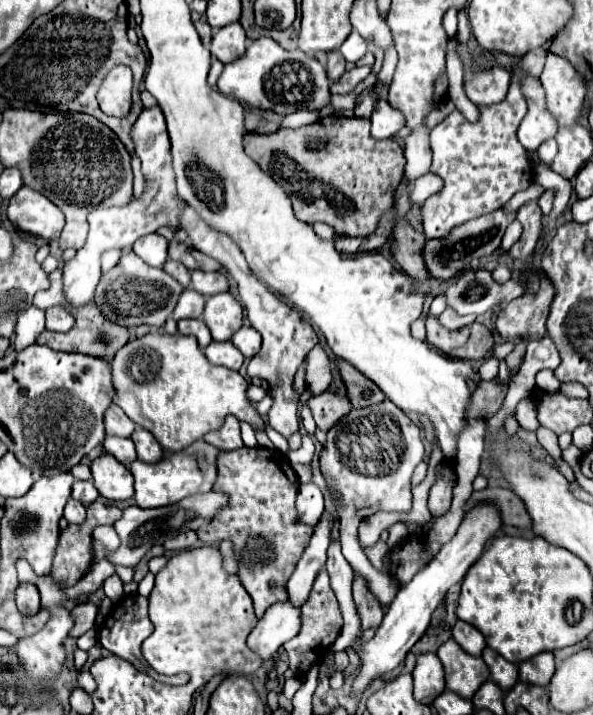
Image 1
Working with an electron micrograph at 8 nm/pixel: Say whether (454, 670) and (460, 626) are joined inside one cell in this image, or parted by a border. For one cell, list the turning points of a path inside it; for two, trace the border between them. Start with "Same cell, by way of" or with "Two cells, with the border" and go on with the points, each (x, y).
Two cells, with the border (452, 638), (459, 644), (459, 647), (461, 647), (463, 651), (469, 653), (469, 655), (473, 655), (473, 657), (482, 656)

